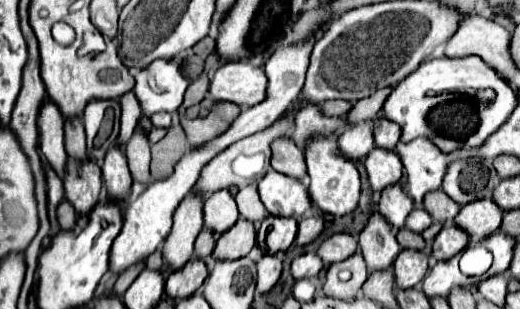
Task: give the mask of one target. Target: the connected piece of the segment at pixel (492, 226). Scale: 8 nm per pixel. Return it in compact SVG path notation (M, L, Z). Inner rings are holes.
M483 198L463 206L455 218L455 224L461 226L473 242L477 242L487 238L487 234L499 230L501 220L503 220L503 210L493 200Z

